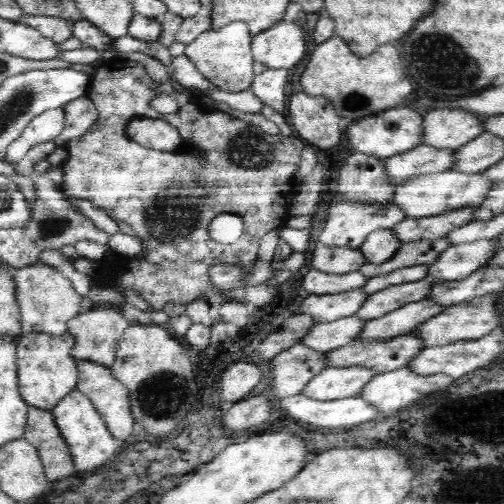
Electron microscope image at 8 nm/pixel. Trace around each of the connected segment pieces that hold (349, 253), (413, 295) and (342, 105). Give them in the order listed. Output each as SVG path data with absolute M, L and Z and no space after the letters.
M318 243L312 254L312 269L330 274L346 274L360 270L365 260L364 254L356 248L346 246L326 246Z
M426 275L414 282L389 286L371 294L366 302L362 302L356 315L366 321L384 316L409 302L426 298L430 294L430 286L434 286L434 283L436 279L432 275Z
M340 36L318 43L300 77L302 91L326 97L341 118L349 118L353 122L378 115L386 108L400 107L412 92L412 82L404 74L402 58L394 44L388 42L364 58L354 56L350 50Z

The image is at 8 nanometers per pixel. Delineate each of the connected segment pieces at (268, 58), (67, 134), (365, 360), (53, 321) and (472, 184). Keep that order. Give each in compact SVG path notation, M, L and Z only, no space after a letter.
M282 20L253 35L251 52L256 61L270 68L291 69L306 54L306 34L299 21Z
M82 96L64 106L65 126L63 132L53 139L61 147L74 138L84 136L97 122L97 110L88 96Z
M416 333L390 337L385 341L356 341L326 353L326 367L364 365L382 374L406 367L424 350L424 341Z
M32 264L12 271L15 295L21 316L23 335L46 333L60 337L67 332L67 322L80 314L82 295L78 294L61 272L45 264Z
M448 169L434 174L423 174L398 185L391 202L402 207L404 214L410 218L429 217L463 206L477 206L494 187L492 179L485 178L484 174Z

